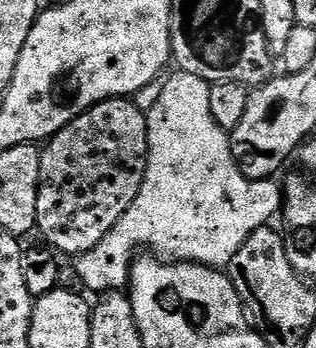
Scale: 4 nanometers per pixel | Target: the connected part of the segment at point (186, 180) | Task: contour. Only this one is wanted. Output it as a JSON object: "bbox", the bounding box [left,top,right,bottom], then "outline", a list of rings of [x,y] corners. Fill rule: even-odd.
{"bbox":[76,70,283,294],"outline":[[[180,70],[174,73],[162,86],[157,101],[147,108],[147,174],[143,178],[143,186],[139,186],[139,194],[135,194],[135,202],[127,206],[123,218],[119,218],[119,222],[111,226],[111,230],[105,233],[103,242],[99,242],[95,250],[87,250],[87,254],[76,257],[77,276],[81,279],[82,289],[90,288],[96,294],[128,289],[129,270],[139,250],[150,250],[171,262],[202,264],[218,270],[228,269],[231,258],[239,254],[239,246],[243,246],[243,242],[247,242],[247,238],[251,238],[255,230],[266,227],[276,212],[278,215],[282,211],[283,188],[276,179],[248,180],[241,173],[241,165],[229,145],[230,133],[221,128],[211,114],[209,81]]]}

